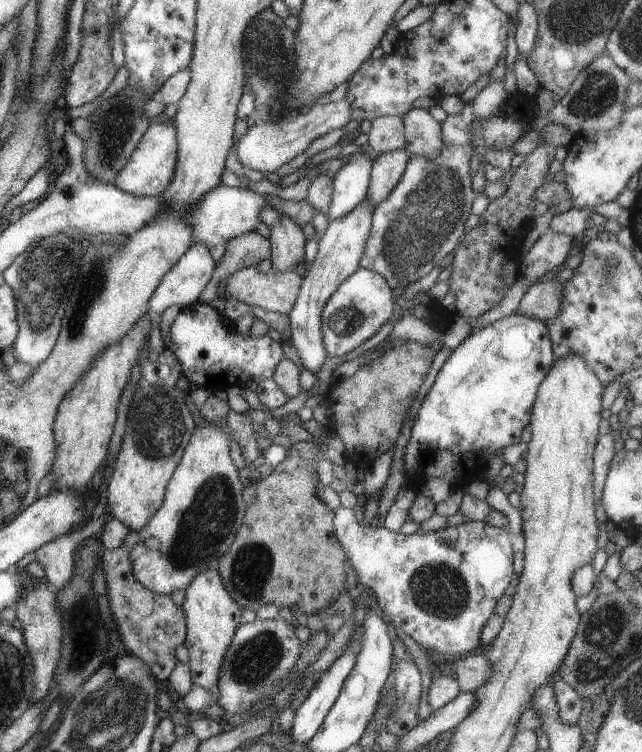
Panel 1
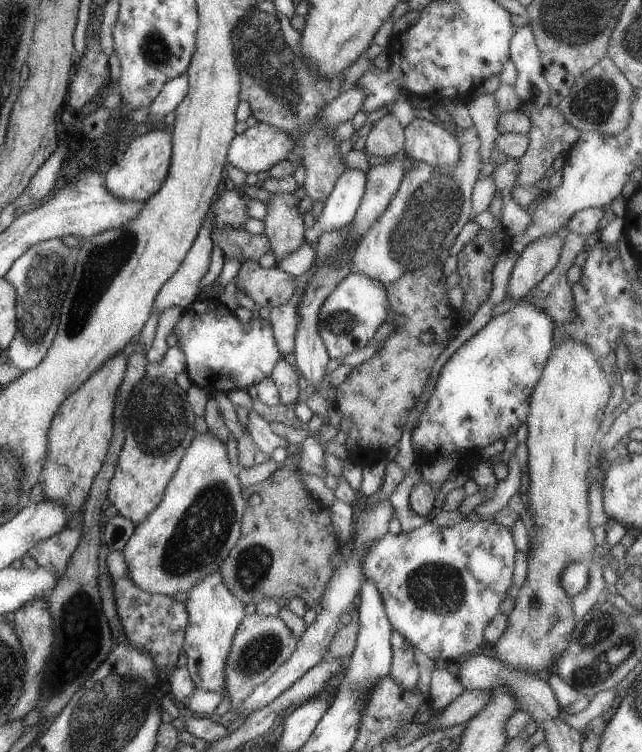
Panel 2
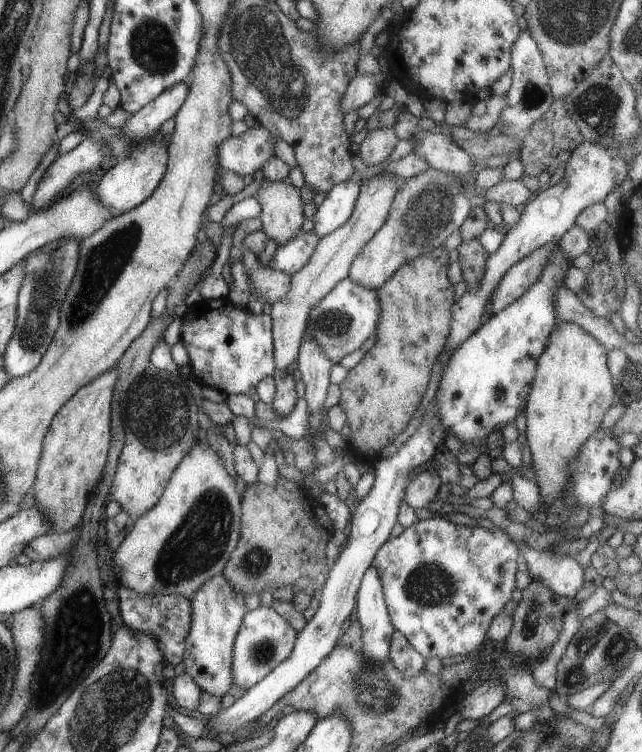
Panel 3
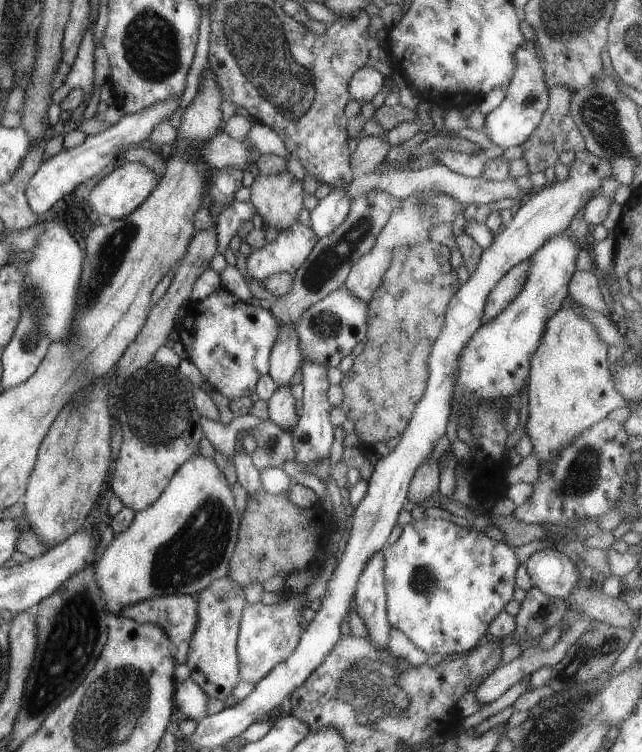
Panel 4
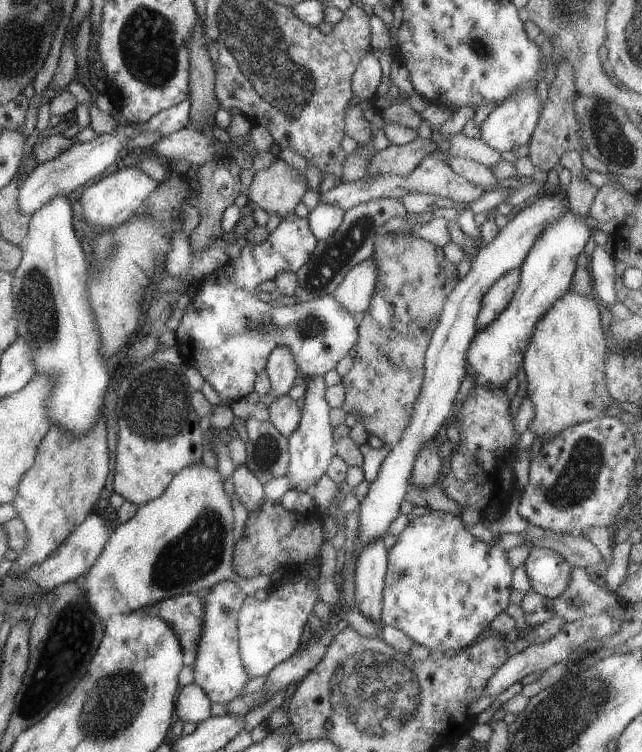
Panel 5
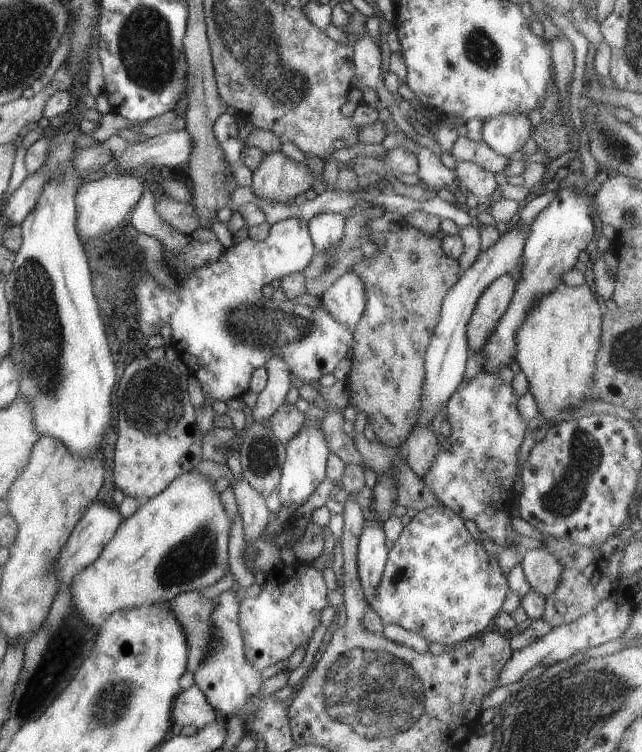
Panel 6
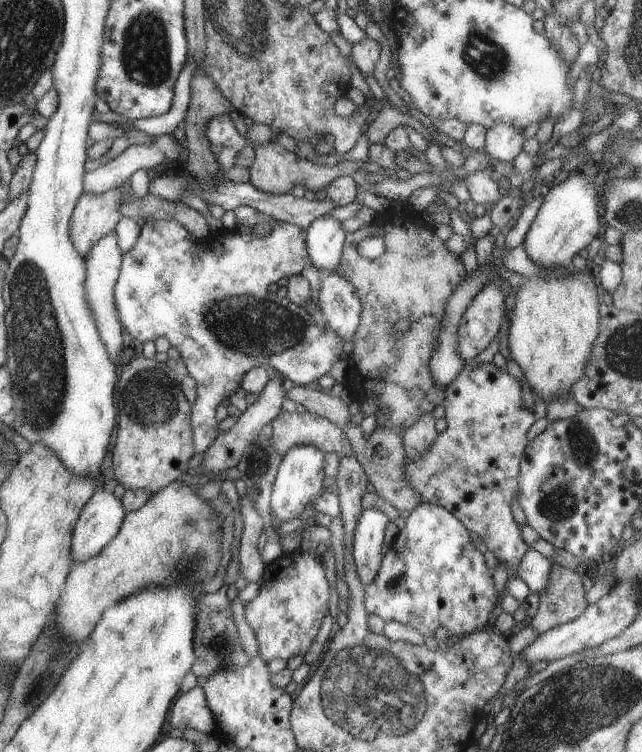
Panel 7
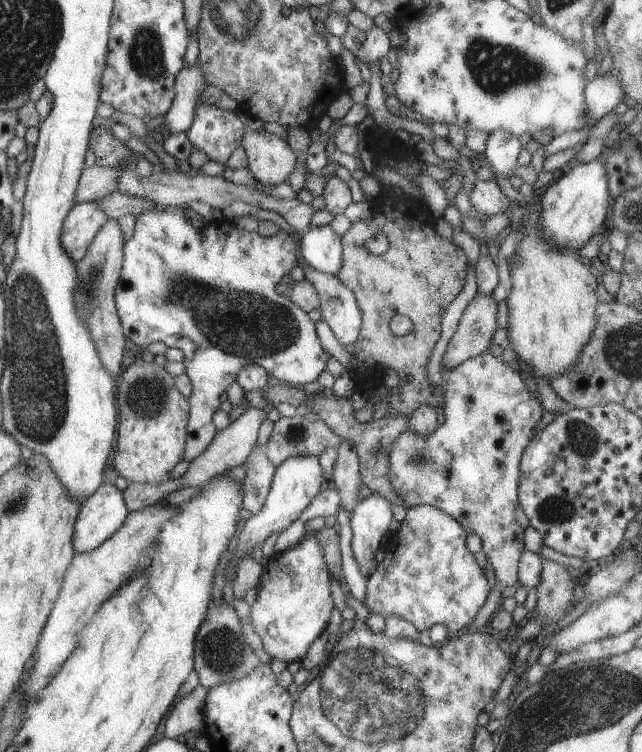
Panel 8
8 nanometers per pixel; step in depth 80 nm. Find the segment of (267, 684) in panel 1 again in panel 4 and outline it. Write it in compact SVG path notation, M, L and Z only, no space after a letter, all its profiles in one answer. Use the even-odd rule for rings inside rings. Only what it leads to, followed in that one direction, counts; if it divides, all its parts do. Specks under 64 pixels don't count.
M280 592L277 604L264 606L261 603L245 604L241 610L237 634L237 661L239 681L255 685L279 662L289 657L297 646L303 632L299 626L301 612L309 608L309 601L303 592Z

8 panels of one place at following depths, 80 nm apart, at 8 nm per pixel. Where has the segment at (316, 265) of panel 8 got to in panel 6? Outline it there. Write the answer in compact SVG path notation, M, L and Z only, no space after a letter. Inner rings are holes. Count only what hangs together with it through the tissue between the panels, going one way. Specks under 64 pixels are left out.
M325 212L315 214L307 224L314 252L316 253L333 248L341 240L345 220L341 213Z

